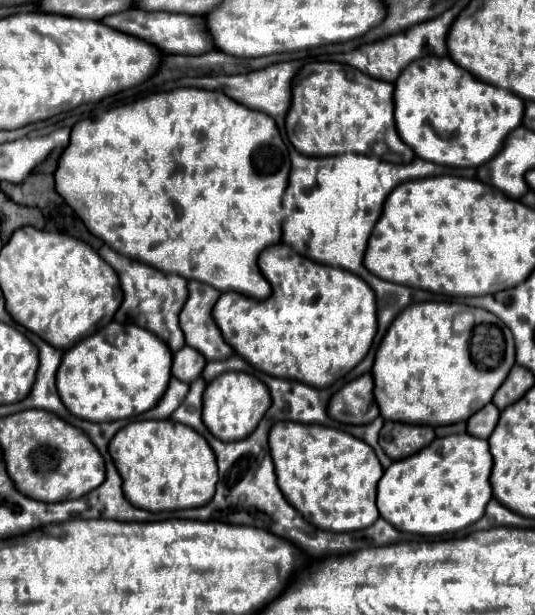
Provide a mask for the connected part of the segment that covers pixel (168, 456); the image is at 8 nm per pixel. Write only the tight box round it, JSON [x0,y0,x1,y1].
[109,420,217,510]

